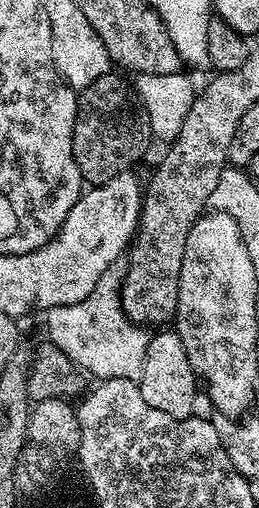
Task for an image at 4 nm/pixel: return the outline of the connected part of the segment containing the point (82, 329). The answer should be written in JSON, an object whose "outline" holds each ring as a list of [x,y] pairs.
{"outline":[[[114,265],[102,272],[102,280],[78,304],[55,306],[47,311],[47,341],[57,346],[81,371],[90,373],[96,380],[105,378],[130,378],[139,380],[142,376],[142,364],[146,360],[149,331],[145,327],[131,322],[120,307],[120,285],[124,283],[124,270]]]}

